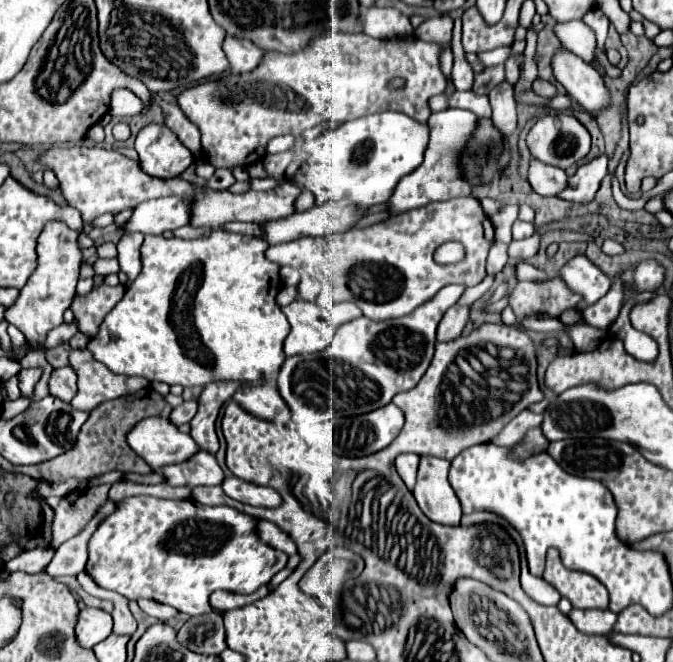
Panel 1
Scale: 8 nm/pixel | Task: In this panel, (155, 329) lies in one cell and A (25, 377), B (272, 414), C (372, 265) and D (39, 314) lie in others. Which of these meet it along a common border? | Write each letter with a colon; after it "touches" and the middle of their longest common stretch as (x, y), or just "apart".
A: apart
B: touches (255, 384)
C: touches (269, 259)
D: apart

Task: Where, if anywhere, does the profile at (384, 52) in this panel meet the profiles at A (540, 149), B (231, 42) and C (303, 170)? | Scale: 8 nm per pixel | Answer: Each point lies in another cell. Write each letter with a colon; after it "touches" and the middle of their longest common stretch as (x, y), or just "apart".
A: apart
B: touches (251, 69)
C: touches (361, 117)

